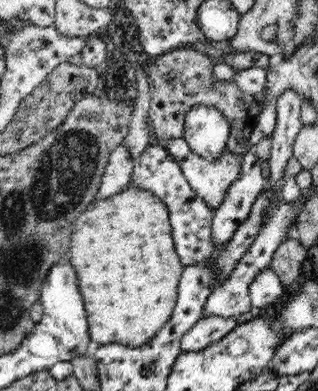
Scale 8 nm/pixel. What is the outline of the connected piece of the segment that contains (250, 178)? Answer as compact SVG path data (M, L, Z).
M255 150L241 155L240 176L228 186L228 192L212 219L212 240L224 244L232 238L236 228L248 218L252 204L268 182L262 175L262 160Z

